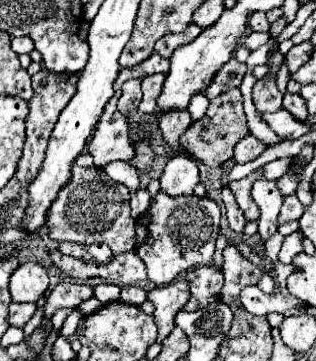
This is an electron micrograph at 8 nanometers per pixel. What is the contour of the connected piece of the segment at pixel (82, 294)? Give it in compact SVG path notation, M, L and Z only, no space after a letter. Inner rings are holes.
M62 282L48 294L48 302L44 306L44 316L52 316L58 308L78 308L78 304L88 300L90 296L92 296L90 286Z

